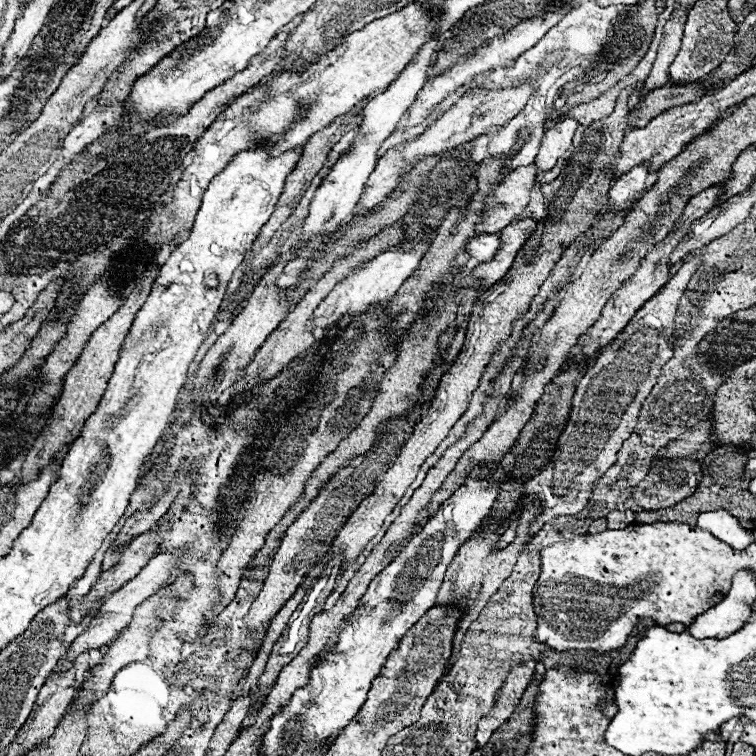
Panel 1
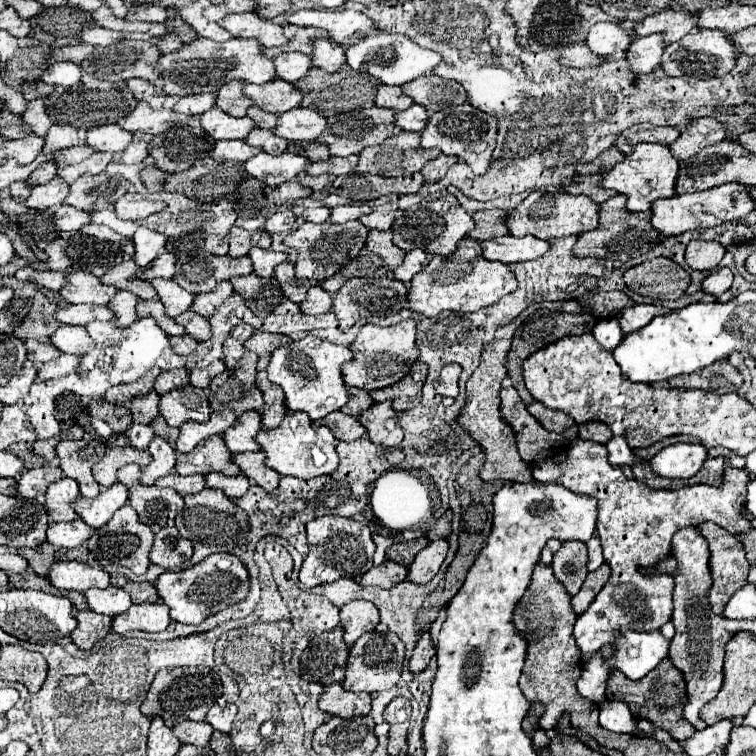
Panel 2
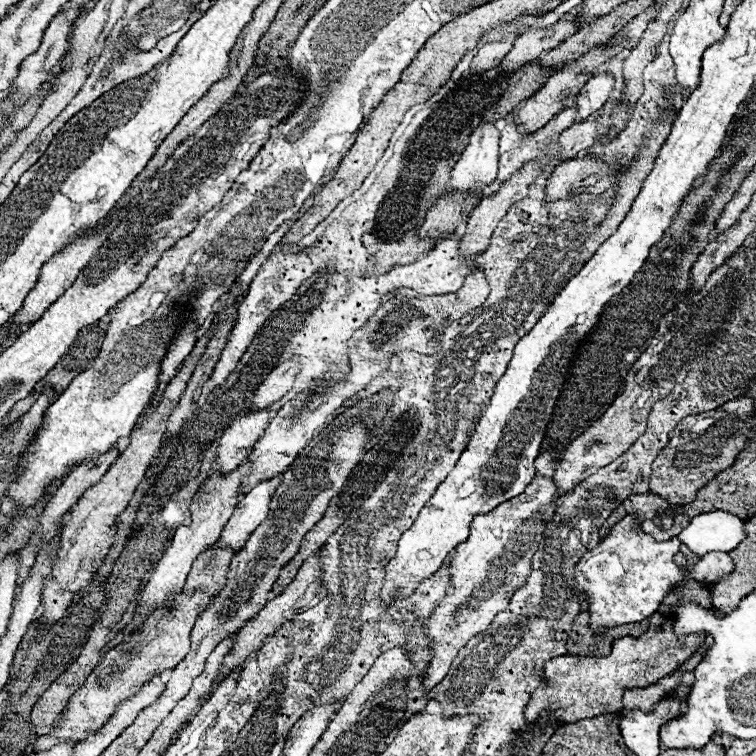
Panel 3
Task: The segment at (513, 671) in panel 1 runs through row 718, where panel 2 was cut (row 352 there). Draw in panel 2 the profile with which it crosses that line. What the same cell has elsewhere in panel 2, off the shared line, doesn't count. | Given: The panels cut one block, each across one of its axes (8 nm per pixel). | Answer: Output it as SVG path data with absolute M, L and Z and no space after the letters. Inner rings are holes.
M534 304L522 312L522 316L518 316L514 322L502 326L492 344L484 346L482 348L482 356L480 356L480 364L478 368L474 370L474 374L468 378L466 382L466 404L460 408L458 416L456 416L456 422L470 434L470 438L474 442L478 442L484 452L486 452L486 462L480 470L480 478L484 482L492 482L494 478L496 480L504 480L504 482L534 482L534 476L532 476L532 468L530 464L526 464L518 450L516 450L516 438L514 438L514 432L510 430L508 424L504 424L500 420L500 388L502 388L502 380L506 378L506 354L510 350L510 344L512 344L512 336L514 336L514 330L520 326L520 322L534 312Z

